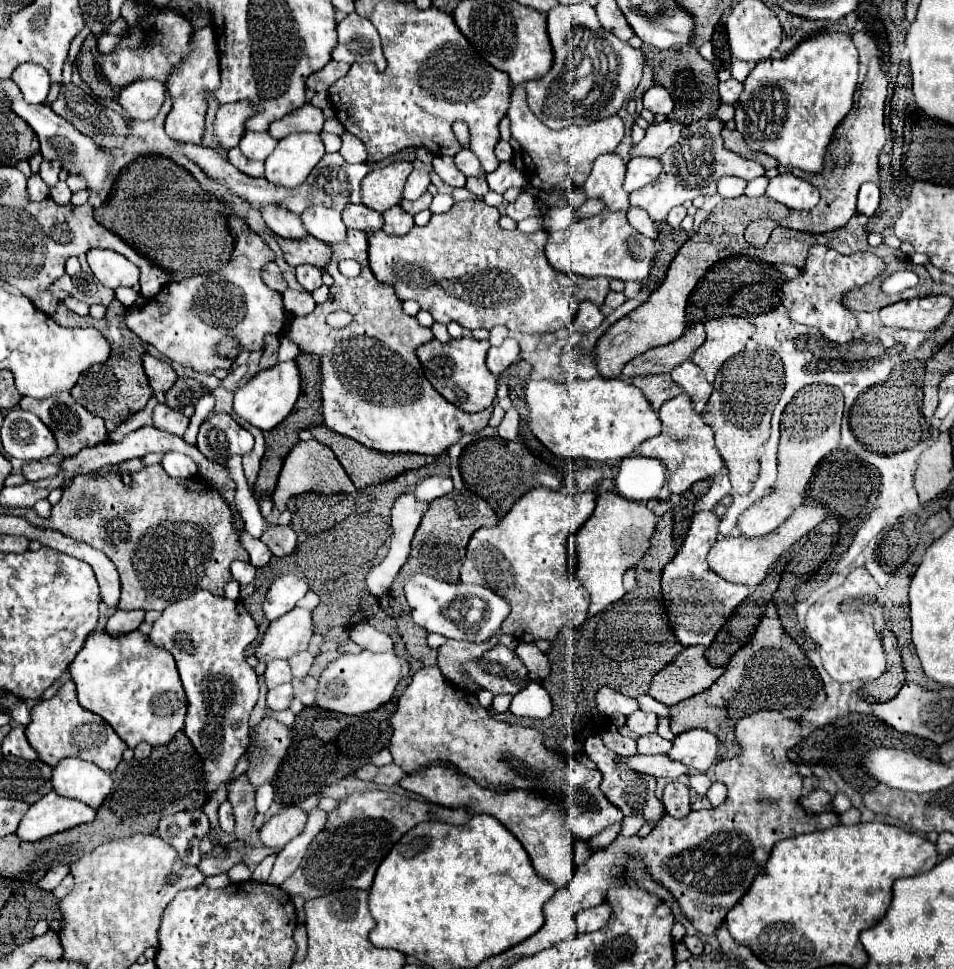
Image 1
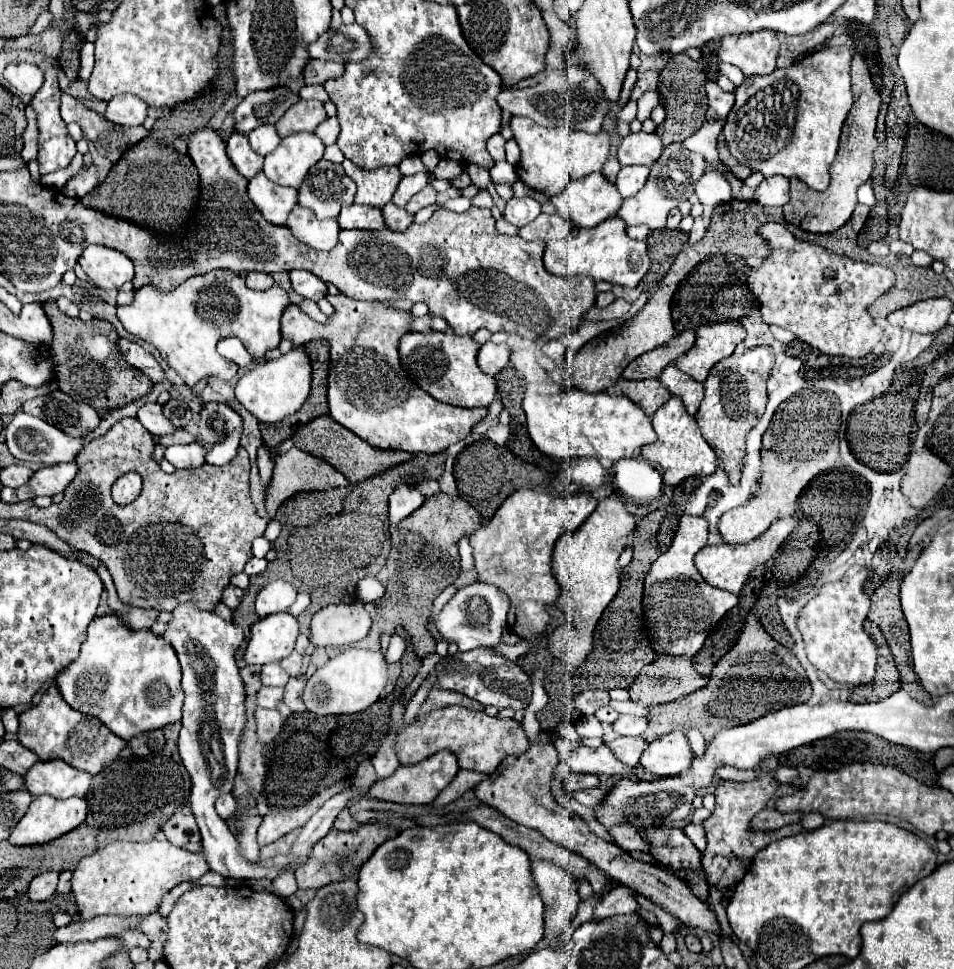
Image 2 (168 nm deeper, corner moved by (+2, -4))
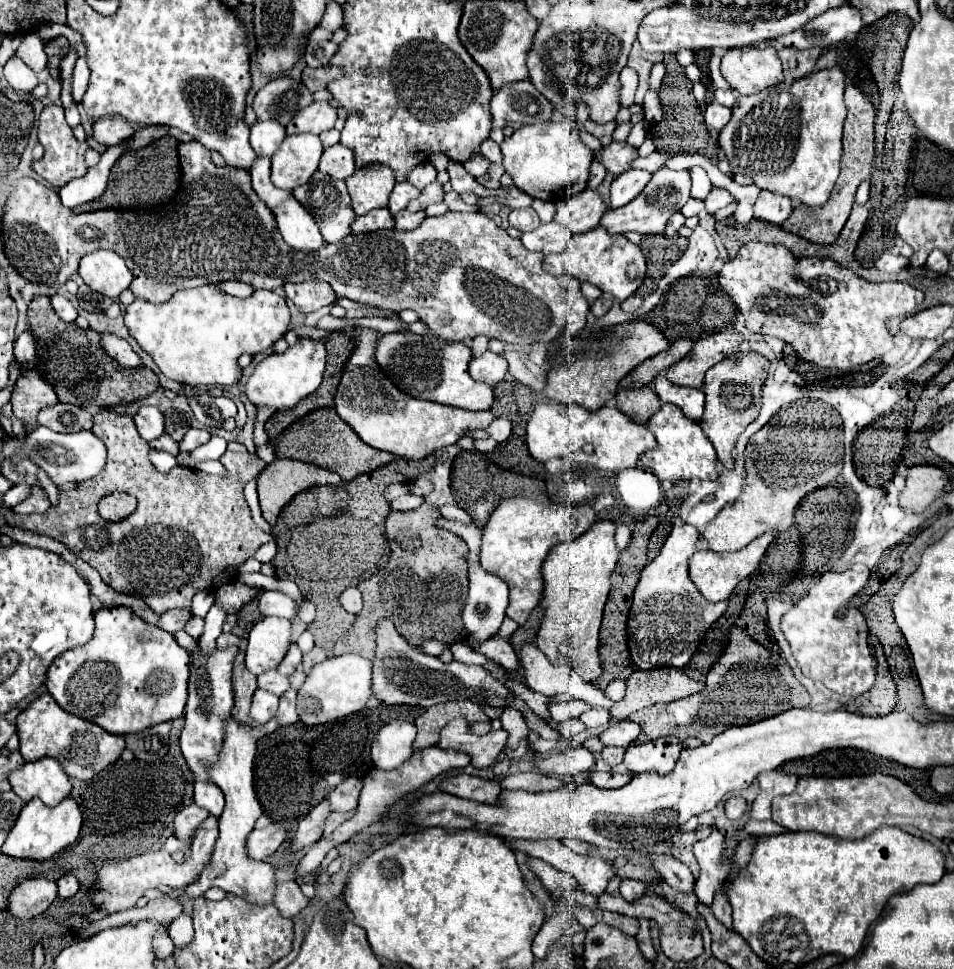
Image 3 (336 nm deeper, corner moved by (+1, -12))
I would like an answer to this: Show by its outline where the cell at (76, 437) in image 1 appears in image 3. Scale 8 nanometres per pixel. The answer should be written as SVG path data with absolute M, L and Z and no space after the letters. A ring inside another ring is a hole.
M56 404L42 408L36 416L36 422L54 432L80 432L92 430L94 416L88 410L72 404Z

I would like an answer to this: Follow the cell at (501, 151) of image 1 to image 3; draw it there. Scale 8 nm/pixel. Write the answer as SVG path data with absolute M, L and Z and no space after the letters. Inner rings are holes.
M486 140L486 142L482 142L482 146L480 146L480 152L482 152L482 156L486 156L490 162L502 162L502 152L500 152L500 146L494 142L494 140Z

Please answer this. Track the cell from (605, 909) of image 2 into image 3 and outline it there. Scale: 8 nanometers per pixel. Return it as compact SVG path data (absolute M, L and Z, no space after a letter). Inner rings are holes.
M624 880L622 884L620 884L620 894L624 896L624 900L628 900L628 902L634 902L634 900L638 900L638 898L642 898L644 896L644 884L642 882L634 882L634 880Z

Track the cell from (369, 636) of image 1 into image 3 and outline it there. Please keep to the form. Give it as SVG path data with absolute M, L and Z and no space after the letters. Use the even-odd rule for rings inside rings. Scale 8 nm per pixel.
M427 640L418 646L418 649L424 653L438 657L446 647L445 644L442 644L437 640Z

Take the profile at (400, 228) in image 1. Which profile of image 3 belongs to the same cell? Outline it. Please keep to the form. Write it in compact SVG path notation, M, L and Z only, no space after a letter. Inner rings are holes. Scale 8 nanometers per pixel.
M402 210L402 212L398 212L396 216L394 216L394 220L396 220L396 230L406 230L406 232L410 232L410 230L414 230L414 228L418 228L420 226L420 222L426 218L426 214L424 212L408 212L408 210Z

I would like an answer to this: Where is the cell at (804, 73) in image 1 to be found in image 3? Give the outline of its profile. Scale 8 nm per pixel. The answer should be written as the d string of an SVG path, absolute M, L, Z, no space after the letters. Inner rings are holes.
M840 66L812 72L792 84L770 86L752 96L740 96L732 108L732 120L720 132L720 146L730 162L734 174L744 174L754 180L758 188L786 194L788 198L806 206L822 206L830 198L830 192L840 174L842 156L842 126L846 120L844 106L846 74Z

